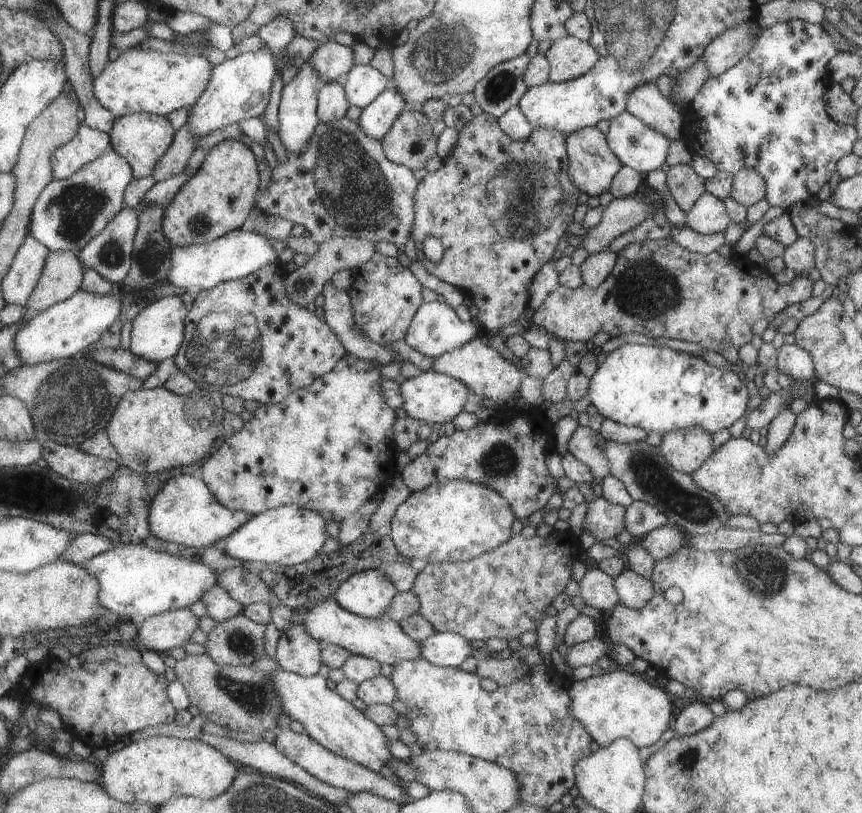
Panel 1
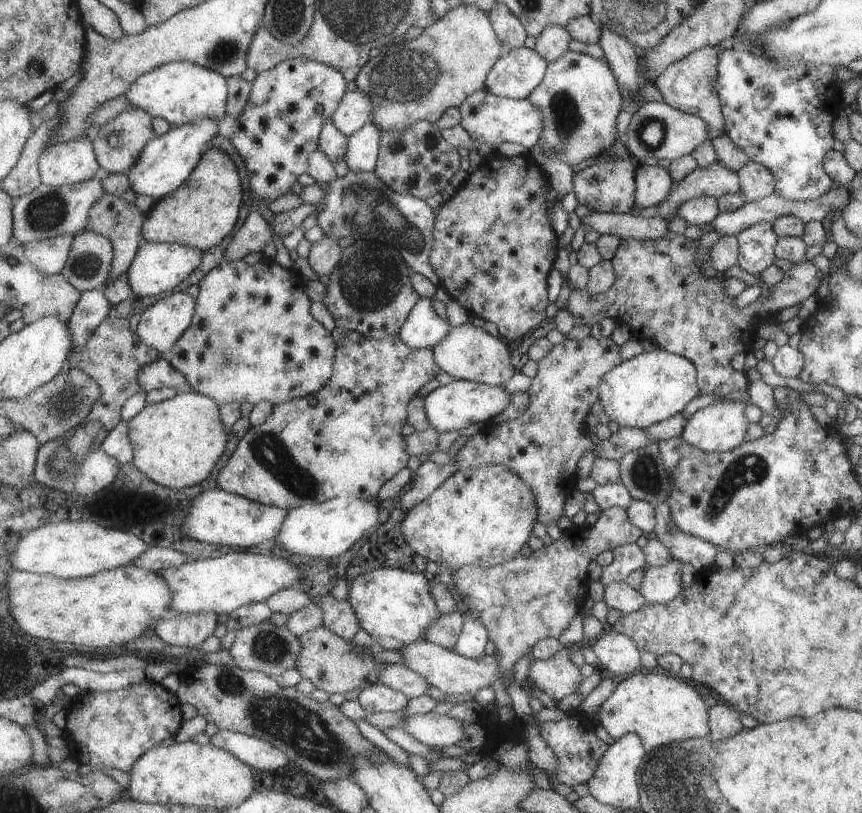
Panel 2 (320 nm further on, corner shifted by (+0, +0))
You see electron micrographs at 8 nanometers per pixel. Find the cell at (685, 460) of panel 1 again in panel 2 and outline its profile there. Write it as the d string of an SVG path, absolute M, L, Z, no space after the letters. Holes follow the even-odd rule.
M721 399L713 404L697 409L688 418L680 436L681 441L685 441L692 447L697 447L702 451L710 453L722 453L730 451L736 446L741 445L743 434L747 430L749 420L746 418L745 410L748 402L742 400L730 401L729 399Z

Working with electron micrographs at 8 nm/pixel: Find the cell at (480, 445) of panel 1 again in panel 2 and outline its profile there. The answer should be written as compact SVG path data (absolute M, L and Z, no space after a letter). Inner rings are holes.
M589 335L580 341L569 338L555 345L553 350L538 362L539 369L530 386L530 403L525 413L514 420L489 427L487 432L475 433L470 437L467 444L458 451L456 458L461 470L485 465L503 465L515 471L535 491L538 500L538 522L543 525L554 523L556 526L567 524L563 517L563 508L577 479L577 462L585 452L591 451L596 457L618 461L629 451L637 450L653 441L644 433L644 429L629 427L622 427L611 433L608 439L599 440L598 445L589 438L589 432L584 424L593 404L600 400L603 375L621 361L619 347L610 337L597 340Z

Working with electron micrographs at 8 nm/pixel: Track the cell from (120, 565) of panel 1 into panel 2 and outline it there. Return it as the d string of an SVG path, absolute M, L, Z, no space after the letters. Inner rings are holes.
M235 552L227 553L216 559L203 560L198 558L191 562L182 564L178 567L171 567L167 570L162 570L159 573L171 587L173 593L171 614L178 613L200 613L210 612L223 614L226 612L228 615L234 610L248 605L249 603L266 602L268 598L271 598L274 594L277 594L283 589L288 589L295 583L301 584L300 580L303 580L303 570L299 568L299 565L292 564L289 560L282 558L279 555L267 556L267 554L251 554L251 552Z

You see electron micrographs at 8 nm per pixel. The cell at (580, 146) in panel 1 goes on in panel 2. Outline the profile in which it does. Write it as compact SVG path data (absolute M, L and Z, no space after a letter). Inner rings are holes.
M599 158L597 164L593 164L580 170L574 176L574 191L580 204L586 206L589 211L600 213L629 212L633 206L633 164L631 160L617 160L606 162Z

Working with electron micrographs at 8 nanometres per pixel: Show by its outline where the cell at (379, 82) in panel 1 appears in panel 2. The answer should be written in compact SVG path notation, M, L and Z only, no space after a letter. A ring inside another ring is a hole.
M355 88L343 97L332 121L349 138L367 123L374 122L374 104L372 98L361 89Z

